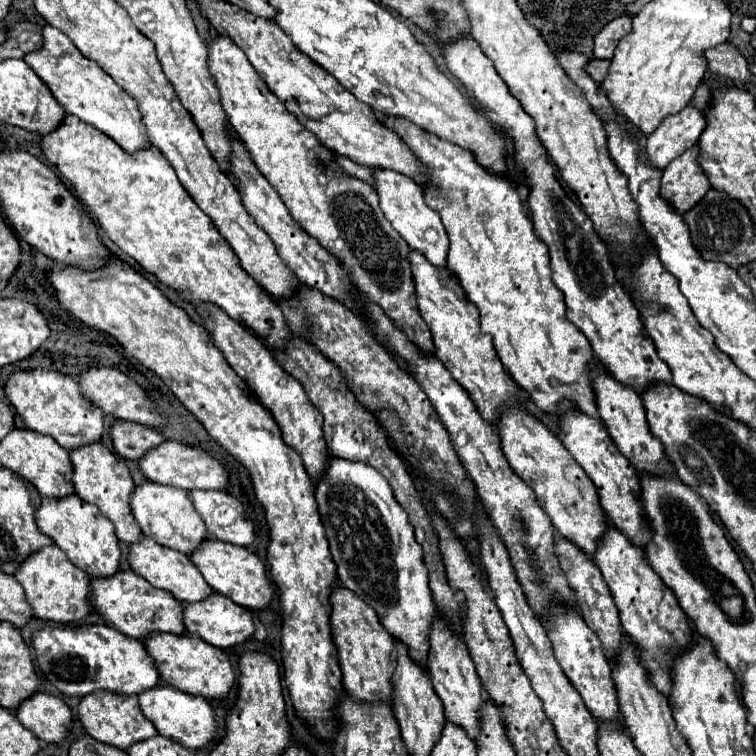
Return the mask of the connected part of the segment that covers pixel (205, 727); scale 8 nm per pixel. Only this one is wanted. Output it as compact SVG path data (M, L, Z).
M157 684L155 688L139 694L139 704L145 718L157 728L161 736L177 740L185 748L201 748L217 734L211 704L203 696L189 696L187 692L175 692L175 688Z

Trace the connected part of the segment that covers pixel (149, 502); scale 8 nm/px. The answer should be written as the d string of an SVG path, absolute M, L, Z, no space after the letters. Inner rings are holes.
M153 482L135 486L135 490L131 494L131 512L133 512L133 518L137 520L137 524L141 526L143 536L149 536L155 542L159 542L167 548L179 550L183 554L193 552L201 544L201 540L205 540L209 536L203 520L199 518L199 514L195 512L191 500L189 500L189 492L181 490L181 488L159 486Z

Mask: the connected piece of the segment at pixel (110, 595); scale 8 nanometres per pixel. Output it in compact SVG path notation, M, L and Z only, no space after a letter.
M119 570L107 578L91 578L89 604L101 614L107 626L123 632L131 638L145 638L151 632L185 632L181 608L183 604L175 600L167 590L151 586L145 578L139 578L133 570Z

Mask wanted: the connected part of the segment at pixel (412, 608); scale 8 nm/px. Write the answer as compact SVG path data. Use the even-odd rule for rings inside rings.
M329 458L315 488L315 500L339 580L375 608L389 634L407 644L413 660L425 666L429 630L437 606L427 584L421 546L413 536L407 512L399 508L387 480L371 464Z

